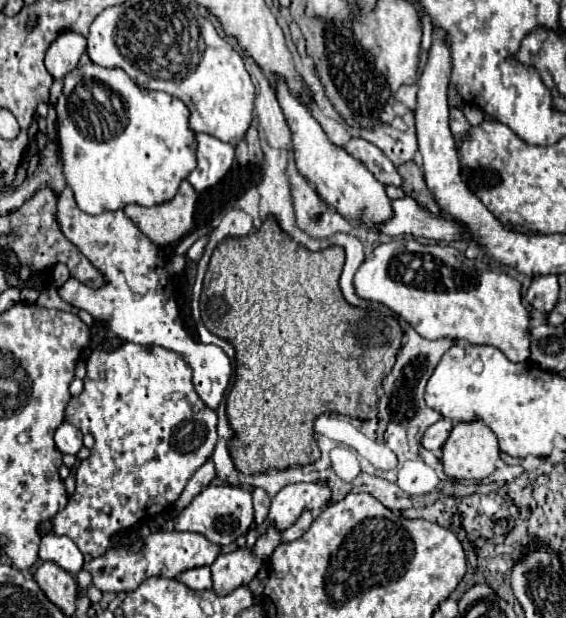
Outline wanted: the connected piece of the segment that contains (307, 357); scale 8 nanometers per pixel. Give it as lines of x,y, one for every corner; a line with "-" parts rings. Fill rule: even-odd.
268,215
264,219
260,231
254,237
258,237
258,245
252,245
250,237
244,237
244,239
226,239
214,249
206,277
204,277
202,297
200,297
202,321
204,321
206,329
210,333
230,341
238,353
238,371
236,371
234,385
232,385
228,399
226,399
226,415
228,415
228,421
230,421
234,433
238,435
230,445
230,453
232,453
236,469
246,473
246,475
248,473
264,473
268,469
286,469
292,465
314,463
320,457
320,449
314,443
314,419
322,413
336,411
336,413
350,415
356,419
376,417
376,413
378,413
376,389
382,385
382,379
390,373
390,369
396,361
396,353
402,345
402,329
394,317
388,317
382,313
378,313
378,317
374,317
372,311
360,309
360,307
350,307
346,303
346,299
342,299
342,291
338,291
338,279
340,279
344,259
346,259
346,253
342,251
342,247
334,245
334,247
326,247
322,251
310,251
310,249
302,247
300,243
296,243
290,235
286,235
286,231
282,231
282,227
274,219
274,215

